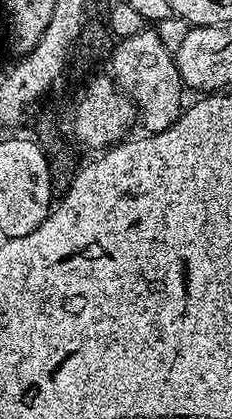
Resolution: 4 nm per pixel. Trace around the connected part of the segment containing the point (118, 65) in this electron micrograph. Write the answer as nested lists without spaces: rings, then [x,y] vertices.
[[[150,27],[137,35],[121,38],[114,47],[110,60],[111,74],[116,83],[127,94],[137,109],[139,124],[147,134],[168,130],[180,117],[184,109],[182,91],[184,84],[176,65],[175,56],[163,39]]]

